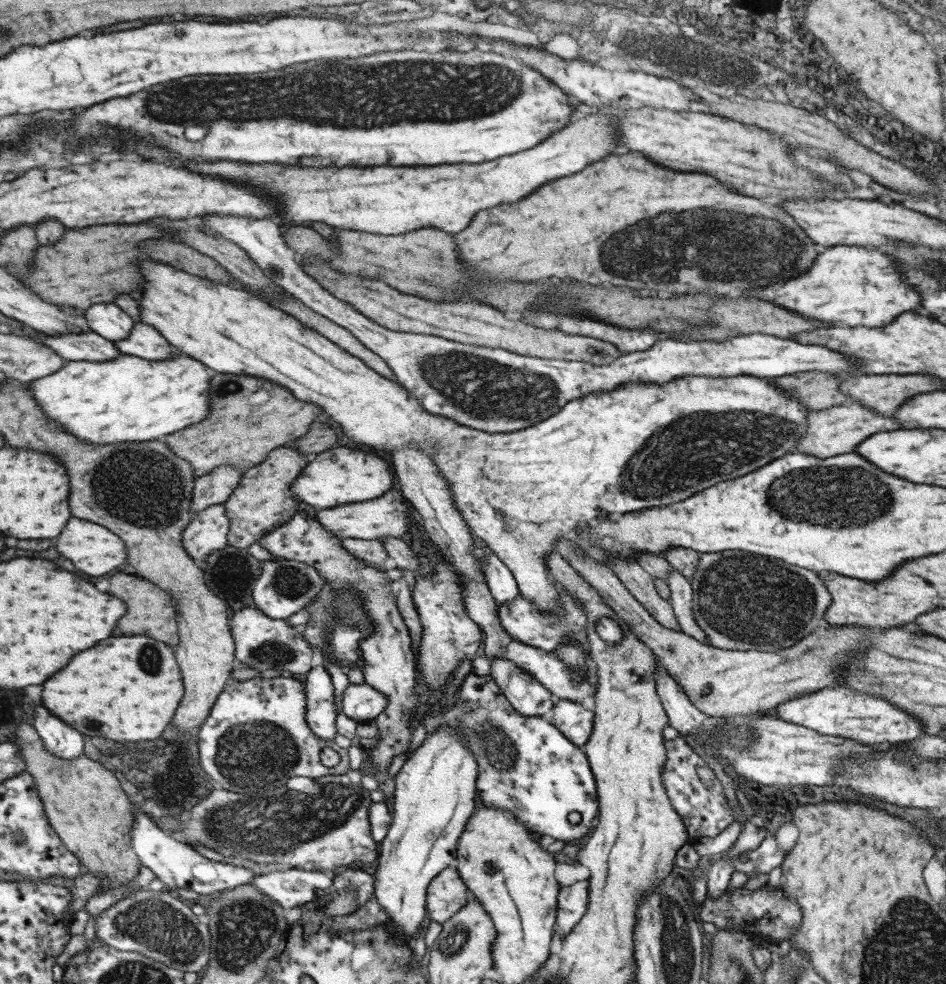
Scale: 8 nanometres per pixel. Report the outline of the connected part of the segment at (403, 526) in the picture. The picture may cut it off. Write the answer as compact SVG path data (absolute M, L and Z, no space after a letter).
M390 489L373 500L321 509L317 513L312 512L312 517L319 522L319 526L325 532L331 532L333 536L340 539L375 540L385 537L399 538L405 532L409 532L409 527L411 527L411 516L407 502L400 490Z

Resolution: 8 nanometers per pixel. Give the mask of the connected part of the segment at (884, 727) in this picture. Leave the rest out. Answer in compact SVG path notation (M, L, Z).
M845 687L820 688L815 692L804 693L803 696L784 700L773 709L777 718L811 729L820 735L838 736L853 739L857 743L868 745L893 744L912 741L924 733L920 722L908 712L887 704L879 696L871 696L865 692L855 692Z

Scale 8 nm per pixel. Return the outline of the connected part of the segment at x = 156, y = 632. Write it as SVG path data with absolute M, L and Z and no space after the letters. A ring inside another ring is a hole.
M115 574L109 578L109 594L117 596L119 600L125 602L127 606L127 614L119 618L117 628L121 630L121 634L143 634L143 636L151 636L155 640L161 640L165 644L175 646L177 644L177 623L175 622L175 602L171 600L171 596L167 596L167 592L155 588L155 584L139 578L139 576L129 574Z

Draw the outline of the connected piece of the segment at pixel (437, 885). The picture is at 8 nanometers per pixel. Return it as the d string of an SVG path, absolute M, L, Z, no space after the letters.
M453 865L445 867L426 888L426 910L431 921L445 922L467 901L469 892Z

